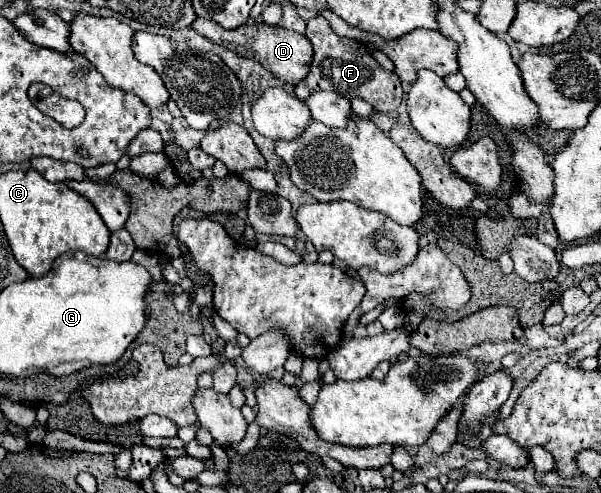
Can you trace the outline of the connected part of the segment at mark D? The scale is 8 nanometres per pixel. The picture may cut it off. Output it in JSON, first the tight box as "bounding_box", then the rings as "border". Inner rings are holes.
{"bounding_box":[191,17,313,85],"border":[[[197,17],[191,25],[197,33],[205,35],[207,39],[237,51],[241,55],[253,57],[257,59],[263,67],[267,67],[267,71],[271,71],[281,83],[289,83],[289,85],[297,85],[305,75],[309,75],[309,67],[311,67],[311,59],[313,59],[313,47],[309,43],[309,39],[305,35],[299,35],[295,31],[289,31],[285,27],[279,25],[241,25],[239,29],[223,29],[221,25],[217,25],[215,21],[209,19],[201,19]]]}

